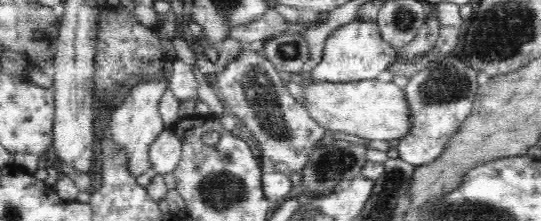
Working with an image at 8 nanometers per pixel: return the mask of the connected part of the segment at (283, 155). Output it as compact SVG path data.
M244 44L235 60L213 76L211 82L229 107L231 115L243 121L260 142L262 169L284 171L289 175L293 172L301 173L308 159L308 151L314 145L320 146L325 129L312 118L304 105L294 100L268 56L263 51L252 51L248 44Z

